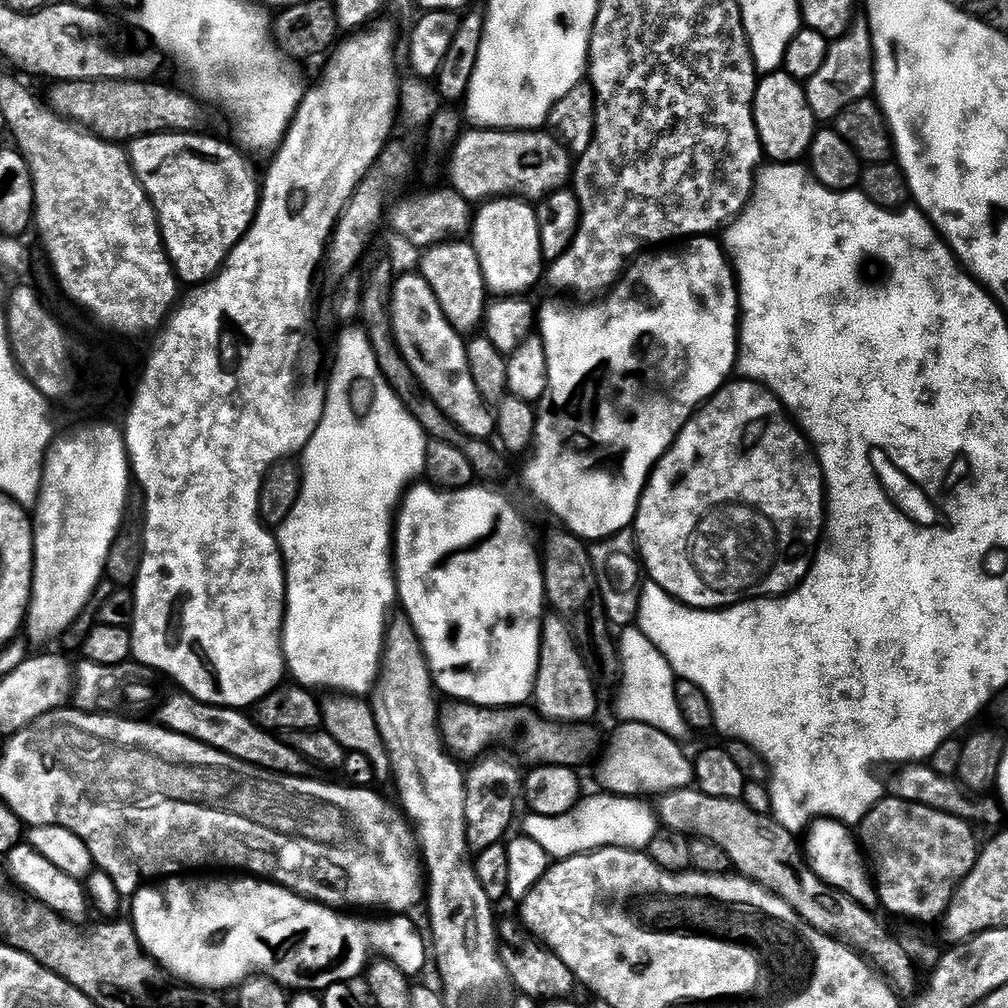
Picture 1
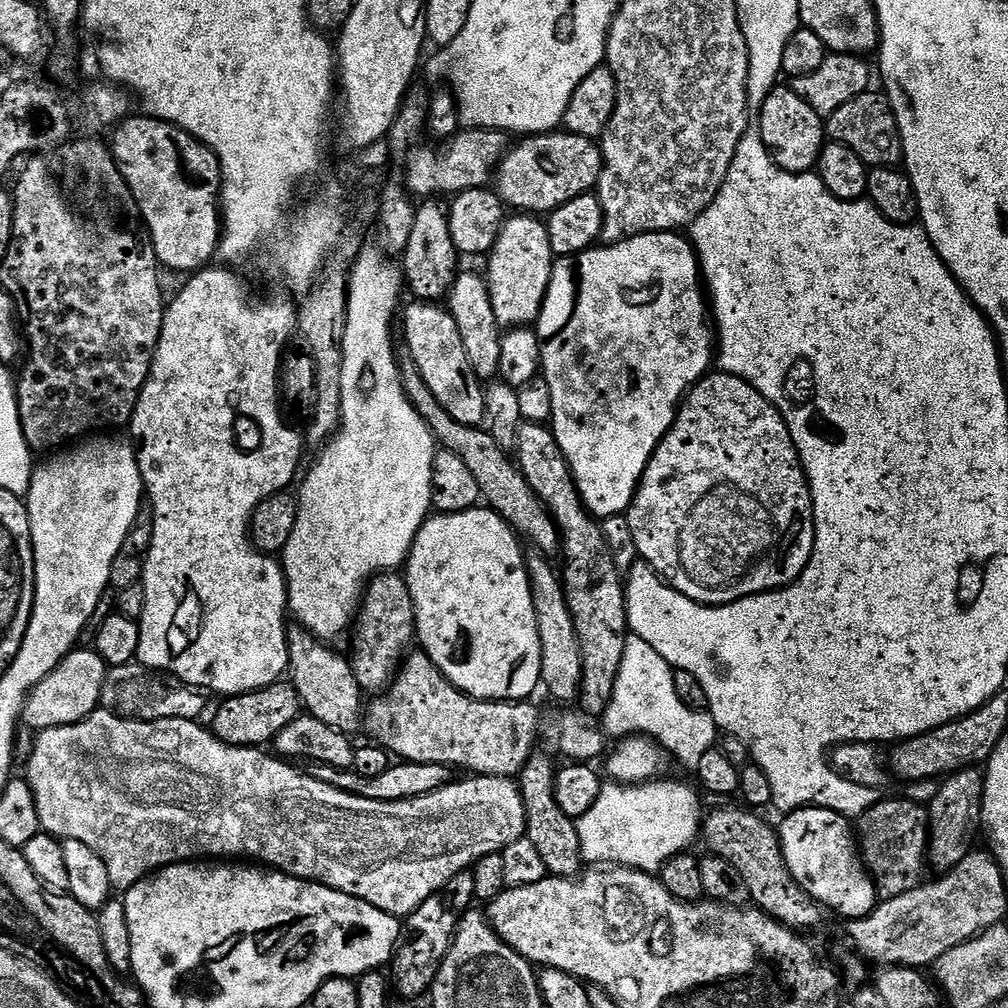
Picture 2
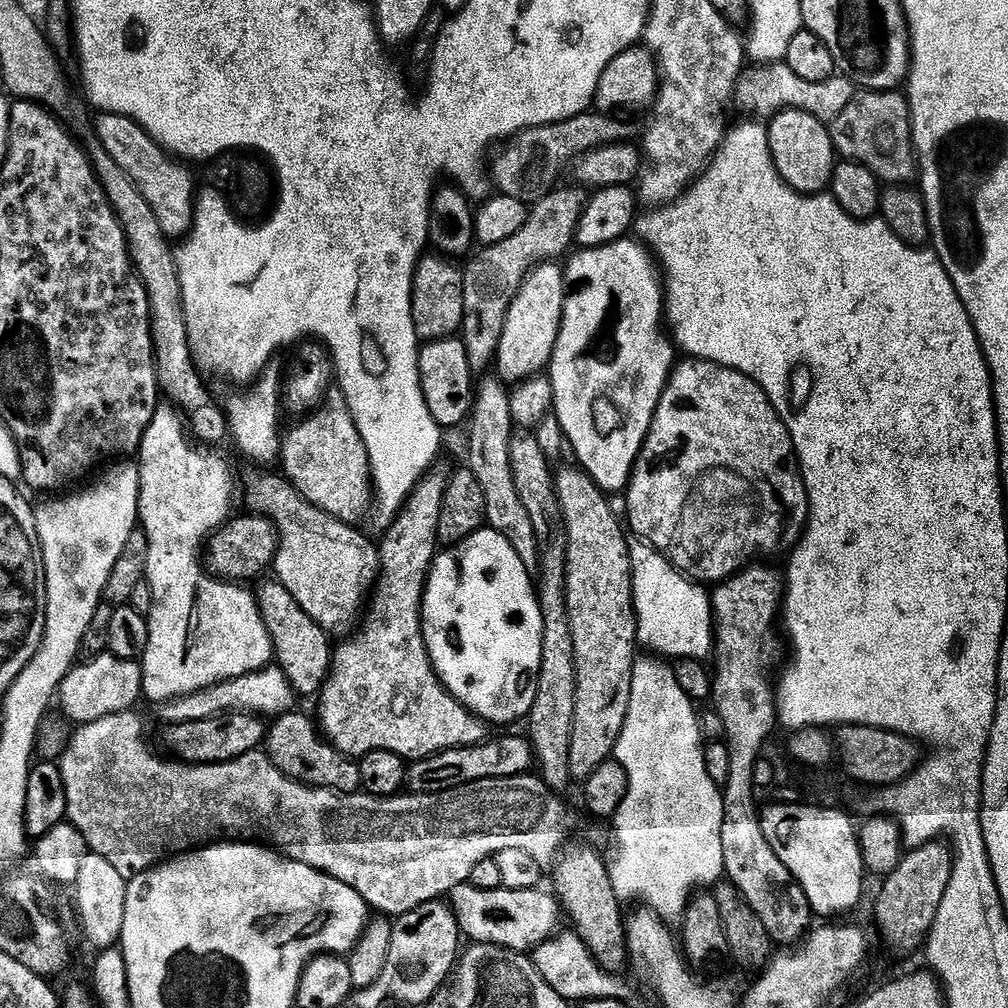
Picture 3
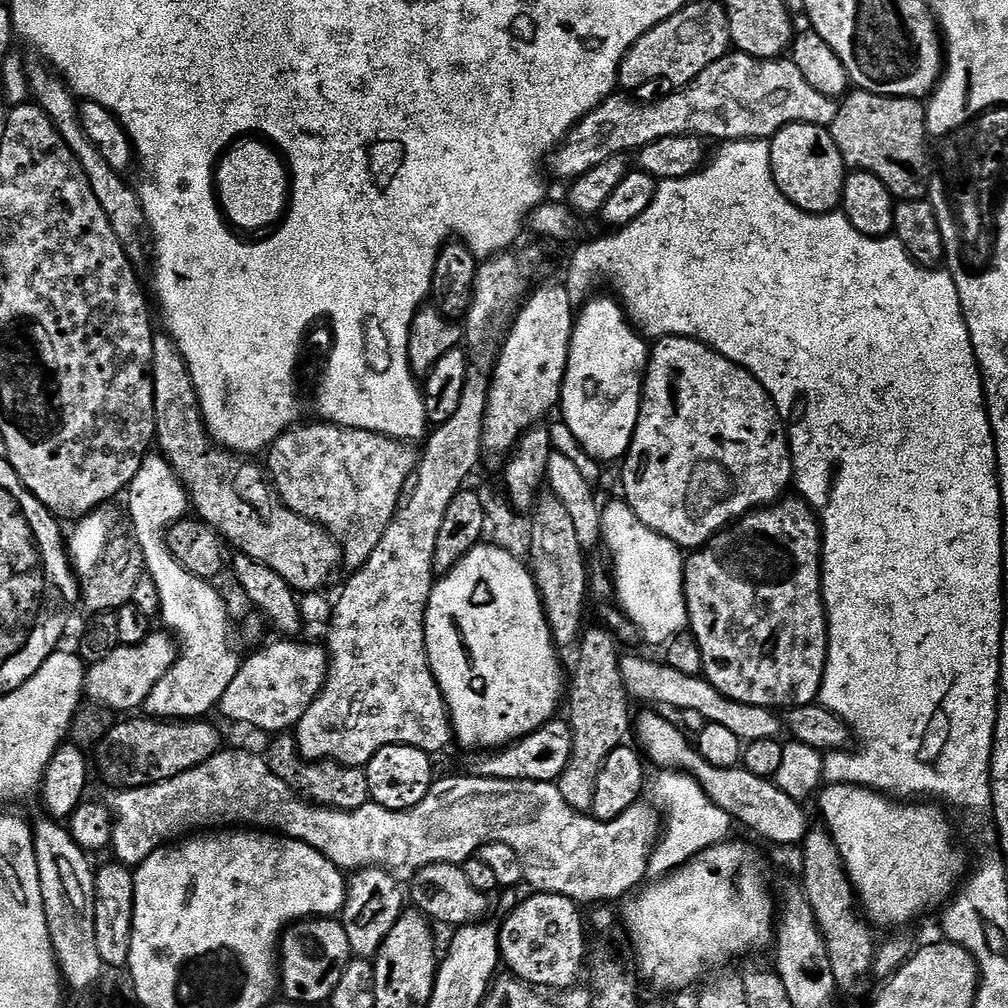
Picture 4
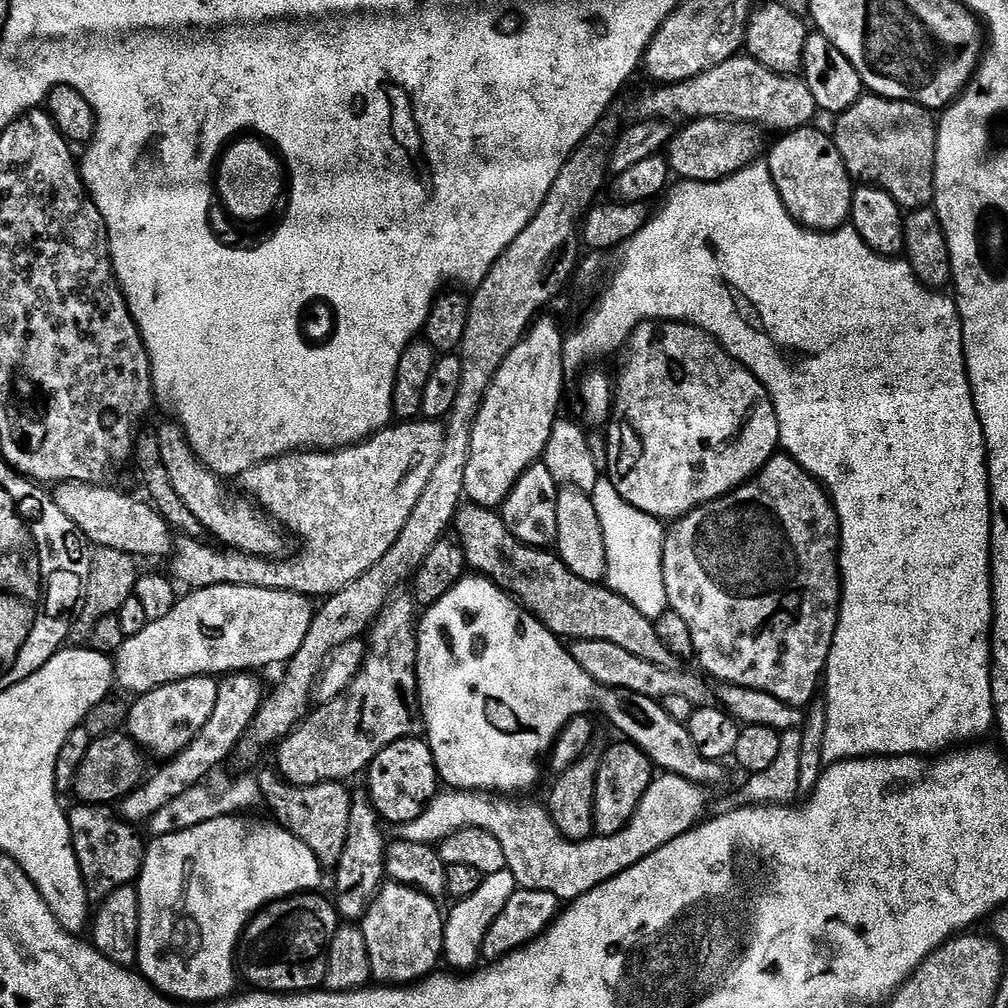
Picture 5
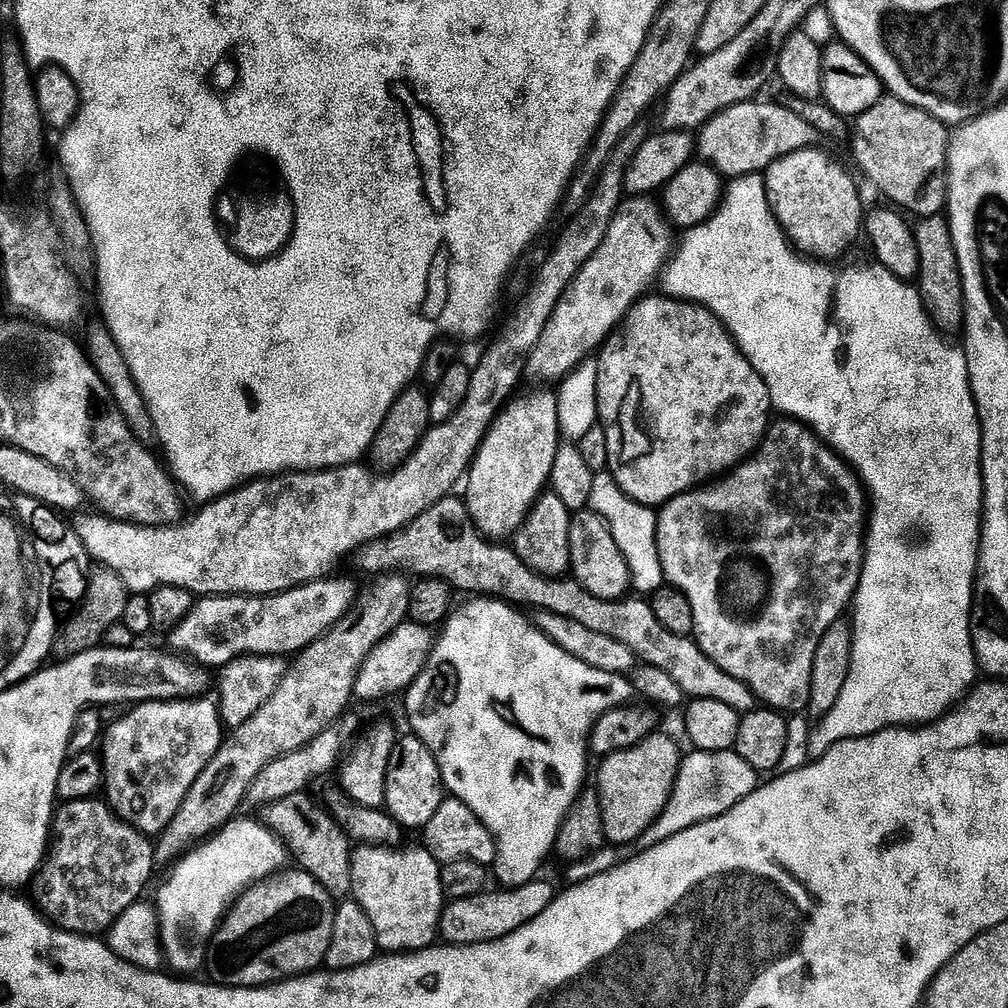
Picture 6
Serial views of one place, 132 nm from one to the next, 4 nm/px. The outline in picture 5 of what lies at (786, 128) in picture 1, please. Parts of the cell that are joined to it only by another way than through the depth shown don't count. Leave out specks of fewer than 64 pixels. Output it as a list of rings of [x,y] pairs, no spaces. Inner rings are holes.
[[[798,128],[781,135],[766,163],[786,210],[796,222],[814,232],[835,232],[849,223],[854,181],[842,162],[842,154],[838,154],[835,139],[814,129]]]

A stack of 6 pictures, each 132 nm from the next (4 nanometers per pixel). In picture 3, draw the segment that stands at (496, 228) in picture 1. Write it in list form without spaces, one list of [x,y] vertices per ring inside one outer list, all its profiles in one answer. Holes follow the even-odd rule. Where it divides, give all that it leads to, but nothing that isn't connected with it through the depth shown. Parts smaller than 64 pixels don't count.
[[[556,262],[536,265],[524,277],[510,306],[494,361],[495,371],[505,382],[526,380],[529,376],[543,373],[551,365],[566,295],[564,268],[558,265]]]

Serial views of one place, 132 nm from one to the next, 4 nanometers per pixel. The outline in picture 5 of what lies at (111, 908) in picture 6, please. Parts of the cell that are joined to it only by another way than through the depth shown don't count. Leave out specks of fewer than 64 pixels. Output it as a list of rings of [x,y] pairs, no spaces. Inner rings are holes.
[[[81,803],[68,812],[68,824],[72,827],[72,845],[89,901],[103,902],[111,892],[129,887],[139,877],[145,845],[136,837],[137,829],[121,819],[111,807]]]

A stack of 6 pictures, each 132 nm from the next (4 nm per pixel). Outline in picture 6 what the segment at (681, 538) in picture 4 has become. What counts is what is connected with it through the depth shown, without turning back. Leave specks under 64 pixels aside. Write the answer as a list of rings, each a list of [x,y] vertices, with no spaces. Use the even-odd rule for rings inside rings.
[[[645,295],[633,304],[628,315],[624,317],[622,326],[617,328],[608,337],[603,348],[599,349],[598,357],[598,417],[599,427],[604,428],[606,446],[608,447],[608,469],[616,479],[616,485],[621,488],[631,500],[649,506],[663,506],[669,500],[680,496],[683,492],[690,492],[693,488],[711,481],[713,478],[723,477],[733,468],[744,463],[760,447],[768,434],[770,425],[774,420],[774,409],[770,390],[766,382],[754,370],[754,366],[741,354],[728,329],[708,308],[701,308],[687,300],[669,298],[667,295]]]

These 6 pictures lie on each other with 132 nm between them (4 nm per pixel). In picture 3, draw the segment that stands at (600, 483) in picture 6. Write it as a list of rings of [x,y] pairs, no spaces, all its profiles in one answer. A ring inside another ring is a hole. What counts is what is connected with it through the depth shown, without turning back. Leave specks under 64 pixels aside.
[[[636,542],[632,549],[632,603],[636,605],[636,639],[641,645],[653,648],[661,657],[682,660],[707,661],[714,652],[714,617],[712,597],[707,587],[693,582],[679,568],[672,567],[671,560],[656,551],[647,542]]]

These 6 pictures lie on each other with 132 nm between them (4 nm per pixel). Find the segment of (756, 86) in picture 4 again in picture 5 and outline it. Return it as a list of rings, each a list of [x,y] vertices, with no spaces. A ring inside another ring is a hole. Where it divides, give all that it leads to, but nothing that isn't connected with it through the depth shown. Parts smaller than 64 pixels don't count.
[[[747,54],[732,56],[692,80],[655,90],[640,100],[641,117],[648,122],[668,122],[671,116],[681,116],[684,122],[706,118],[755,124],[760,130],[769,128],[775,134],[787,134],[809,127],[818,116],[814,94],[810,94],[803,79],[780,76]]]

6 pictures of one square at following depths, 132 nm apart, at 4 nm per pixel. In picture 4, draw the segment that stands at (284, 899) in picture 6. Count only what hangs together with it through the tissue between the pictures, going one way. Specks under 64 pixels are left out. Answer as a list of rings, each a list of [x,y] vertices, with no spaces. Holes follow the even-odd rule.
[[[328,918],[323,921],[324,928],[319,928],[316,922],[300,922],[291,930],[283,933],[282,939],[278,944],[278,984],[292,1000],[297,1000],[300,1004],[320,1004],[331,1001],[334,994],[334,986],[338,986],[338,982],[344,976],[344,968],[332,968],[335,960],[349,959],[348,942],[344,929],[337,923],[335,919]]]

